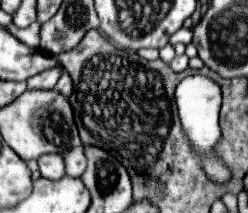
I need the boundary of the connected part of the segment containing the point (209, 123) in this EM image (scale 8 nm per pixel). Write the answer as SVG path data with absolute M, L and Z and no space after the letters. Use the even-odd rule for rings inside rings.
M190 75L182 79L176 87L176 103L178 103L178 113L180 121L184 127L184 133L188 135L188 141L198 155L202 156L202 163L208 171L211 181L224 184L230 180L230 170L222 161L216 157L214 147L221 137L219 125L219 113L222 103L222 91L216 81L204 75Z

